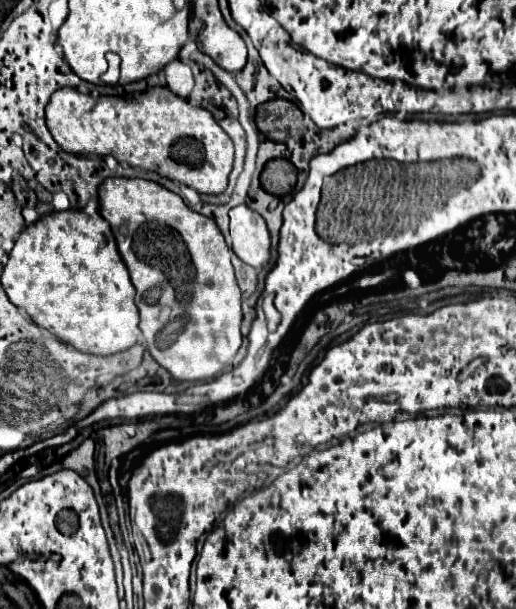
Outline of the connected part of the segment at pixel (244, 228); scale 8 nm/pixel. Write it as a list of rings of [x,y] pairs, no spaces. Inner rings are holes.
[[[246,204],[230,210],[230,236],[232,250],[242,262],[258,270],[270,262],[270,232],[266,222]]]

